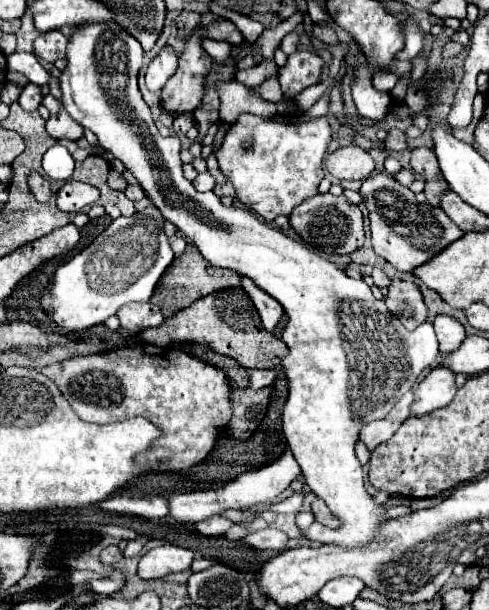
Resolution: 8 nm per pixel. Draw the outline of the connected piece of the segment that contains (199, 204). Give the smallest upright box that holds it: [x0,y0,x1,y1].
[58,20,438,546]

